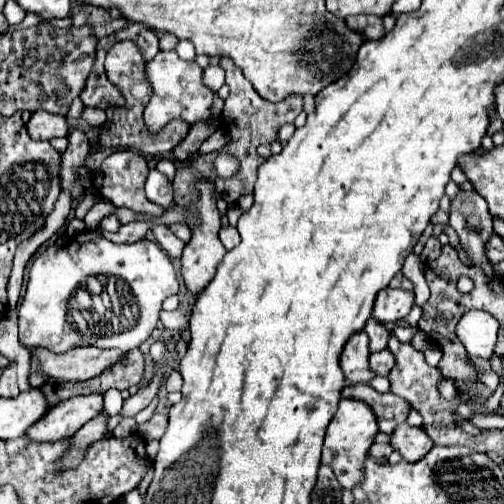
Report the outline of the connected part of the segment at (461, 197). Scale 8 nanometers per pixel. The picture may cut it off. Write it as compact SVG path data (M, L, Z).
M459 190L451 200L449 224L459 236L459 244L465 250L473 266L481 268L487 276L499 278L493 264L487 258L487 240L493 236L493 216L487 202L477 192Z

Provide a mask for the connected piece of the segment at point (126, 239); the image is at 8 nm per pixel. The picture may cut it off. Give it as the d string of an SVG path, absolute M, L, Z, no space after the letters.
M130 222L122 225L122 227L114 233L103 230L101 226L93 228L91 232L99 232L99 234L105 236L106 239L113 240L113 242L117 244L122 244L143 240L145 234L147 234L147 230L149 230L149 228L147 228L147 224L143 224L143 222Z

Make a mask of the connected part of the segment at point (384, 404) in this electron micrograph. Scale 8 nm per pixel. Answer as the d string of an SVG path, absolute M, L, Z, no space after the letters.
M367 384L345 386L341 390L341 398L353 398L353 400L361 400L361 402L369 404L377 418L379 430L385 434L391 434L395 430L395 426L403 424L411 410L411 406L401 396L397 396L393 392L379 394L377 390L373 390Z

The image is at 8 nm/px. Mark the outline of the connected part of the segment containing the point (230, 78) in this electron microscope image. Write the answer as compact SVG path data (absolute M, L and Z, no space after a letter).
M223 58L221 60L221 68L227 74L227 86L231 90L229 96L227 96L227 100L225 100L223 114L221 114L221 126L231 136L229 144L225 144L223 150L225 152L233 152L239 158L241 170L239 170L239 174L233 180L219 182L221 188L215 188L215 196L217 198L223 198L229 204L237 204L241 196L251 194L253 184L255 184L255 178L257 178L257 168L263 162L263 158L257 154L257 146L259 144L265 144L265 142L273 142L277 138L277 130L283 124L293 122L295 116L303 110L303 100L297 94L291 94L291 96L287 96L281 102L263 100L257 94L257 90L251 86L251 82L243 76L243 72L229 58Z

